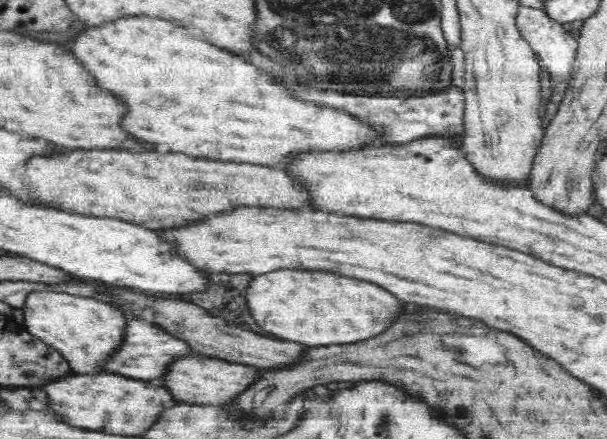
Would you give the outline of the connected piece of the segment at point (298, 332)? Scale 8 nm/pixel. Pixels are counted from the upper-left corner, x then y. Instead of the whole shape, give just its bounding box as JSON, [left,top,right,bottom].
[246,268,400,346]

